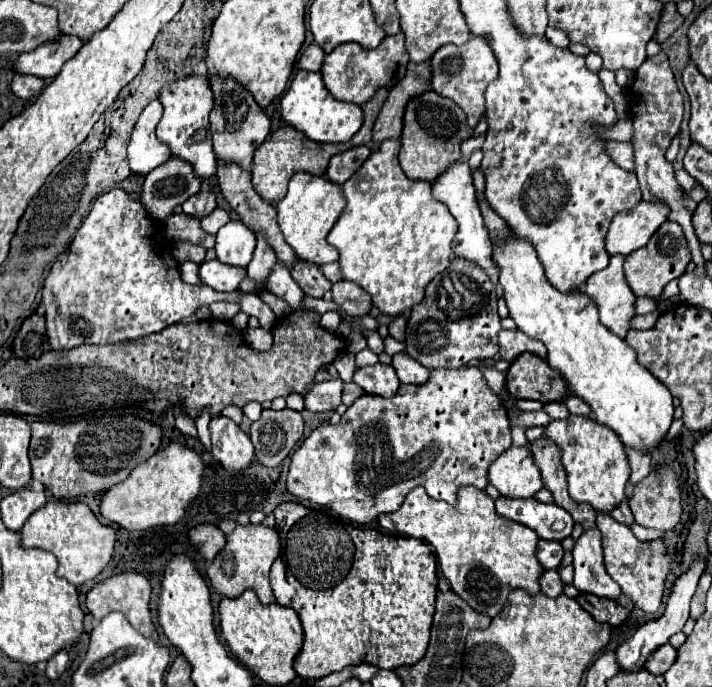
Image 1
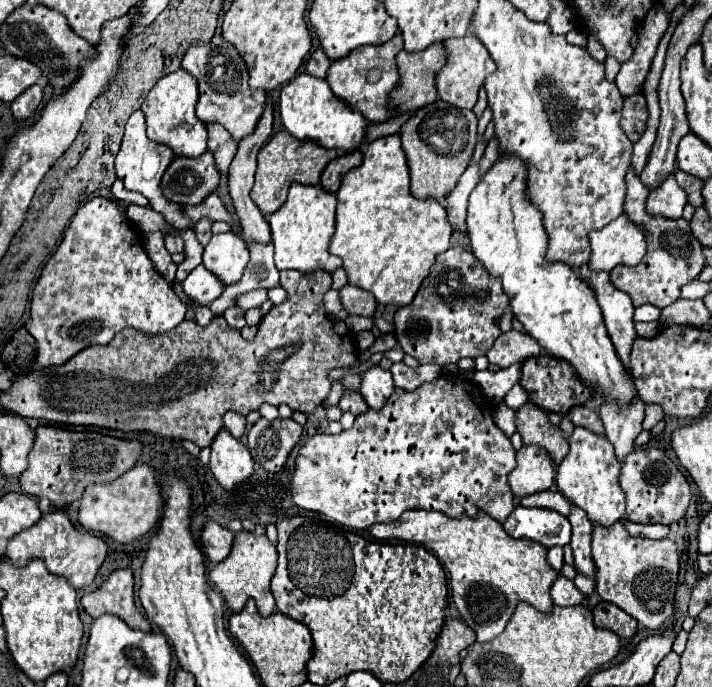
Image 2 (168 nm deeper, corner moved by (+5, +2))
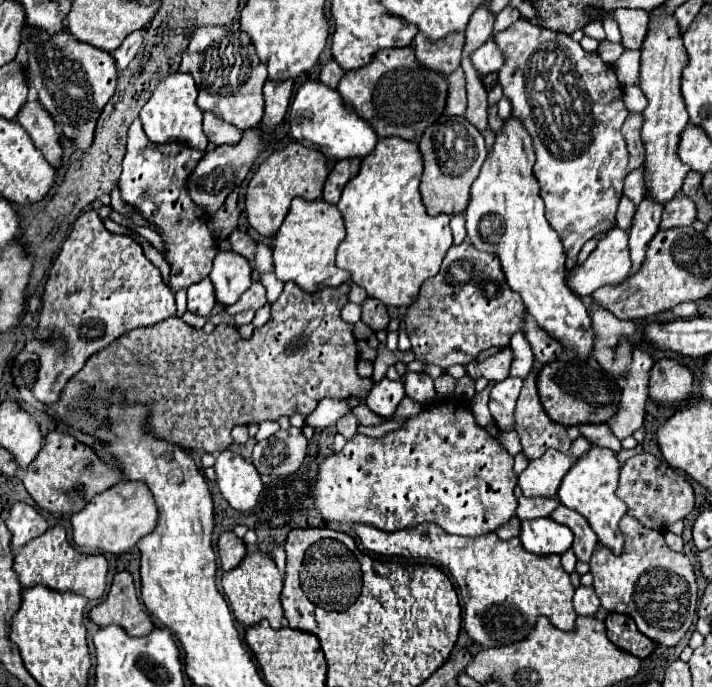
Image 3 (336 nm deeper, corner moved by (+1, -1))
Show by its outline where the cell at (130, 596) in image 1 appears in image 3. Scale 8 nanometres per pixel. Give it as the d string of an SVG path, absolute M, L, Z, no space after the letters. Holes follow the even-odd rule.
M119 571L113 579L107 599L89 611L89 619L99 625L119 625L131 637L141 637L153 631L149 615L137 601L133 577L129 571Z

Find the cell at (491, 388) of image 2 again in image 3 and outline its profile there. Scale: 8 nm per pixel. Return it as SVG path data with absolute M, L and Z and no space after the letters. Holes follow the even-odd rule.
M519 331L515 333L515 337L511 337L511 351L513 351L513 363L511 363L511 375L513 377L521 377L525 379L531 369L533 369L533 351L531 351L531 345L527 345L525 341L525 335Z

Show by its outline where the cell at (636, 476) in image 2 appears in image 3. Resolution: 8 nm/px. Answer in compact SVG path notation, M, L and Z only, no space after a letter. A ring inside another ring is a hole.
M639 453L621 467L617 497L627 503L629 515L639 519L641 525L657 531L663 531L675 521L685 519L695 507L693 487L689 485L689 481L651 453Z

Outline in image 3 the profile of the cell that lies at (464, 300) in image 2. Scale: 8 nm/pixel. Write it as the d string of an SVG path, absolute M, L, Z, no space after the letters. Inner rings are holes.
M463 241L461 245L453 245L447 251L441 271L421 285L419 297L407 309L405 329L409 333L413 353L417 355L417 359L447 369L457 363L463 365L475 361L477 355L489 347L507 347L511 335L521 331L525 313L527 311L521 297L515 291L511 291L505 281L499 257L495 253L477 251L469 241Z

